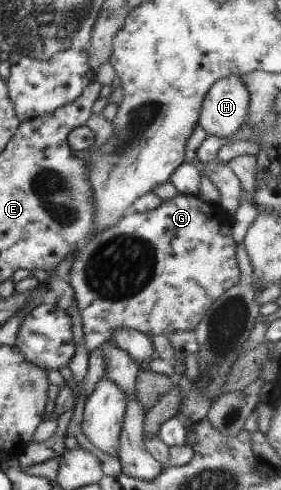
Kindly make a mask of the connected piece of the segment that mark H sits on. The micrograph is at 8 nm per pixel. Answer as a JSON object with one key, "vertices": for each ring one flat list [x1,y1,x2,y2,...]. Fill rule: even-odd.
{"vertices":[[227,75,208,89,196,121,207,135,230,138,246,123,249,96,239,77]]}

